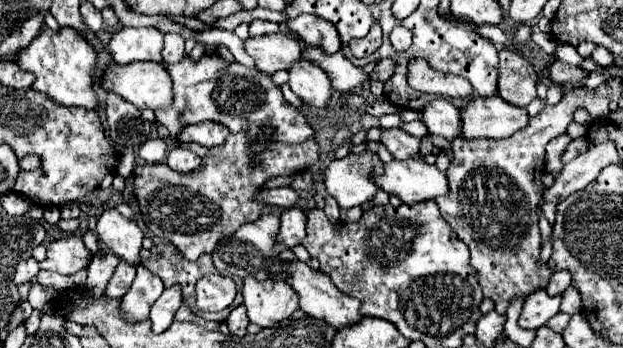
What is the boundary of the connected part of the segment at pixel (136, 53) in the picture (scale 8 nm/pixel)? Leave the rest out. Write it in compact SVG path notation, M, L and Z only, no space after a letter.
M122 27L112 35L110 51L116 63L154 61L162 63L162 33L154 27Z

